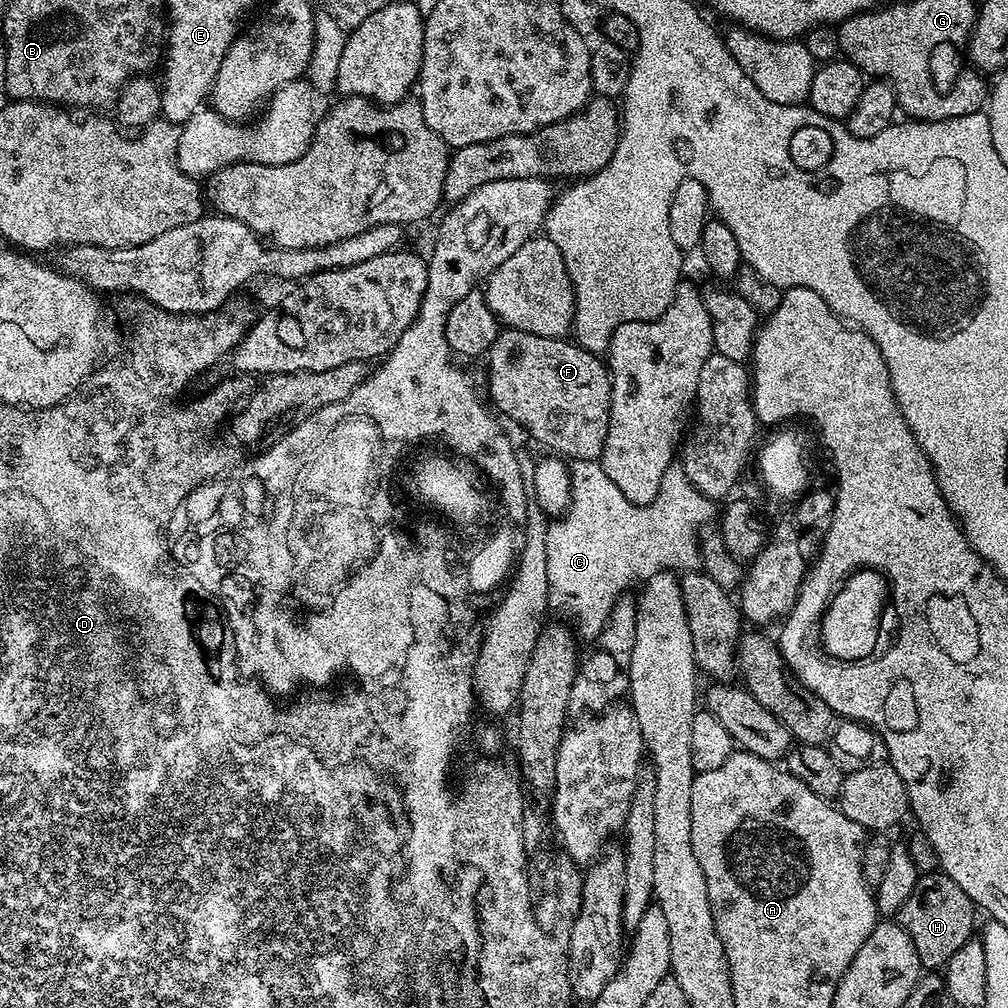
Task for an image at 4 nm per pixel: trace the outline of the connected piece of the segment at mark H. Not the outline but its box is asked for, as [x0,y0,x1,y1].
[898,870,977,970]

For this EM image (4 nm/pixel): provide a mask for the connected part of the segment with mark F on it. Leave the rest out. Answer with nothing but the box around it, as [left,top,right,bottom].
[486,327,612,460]

